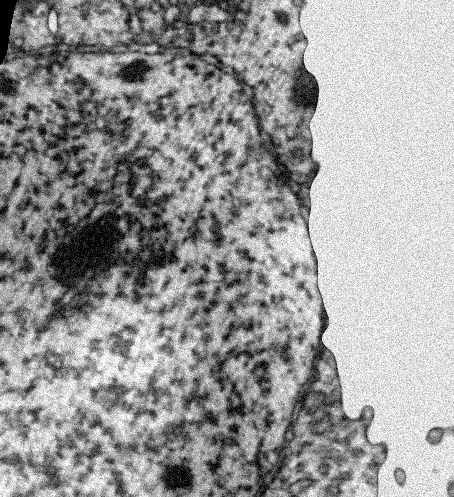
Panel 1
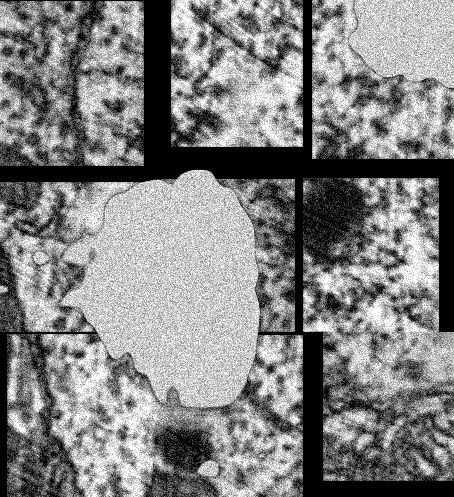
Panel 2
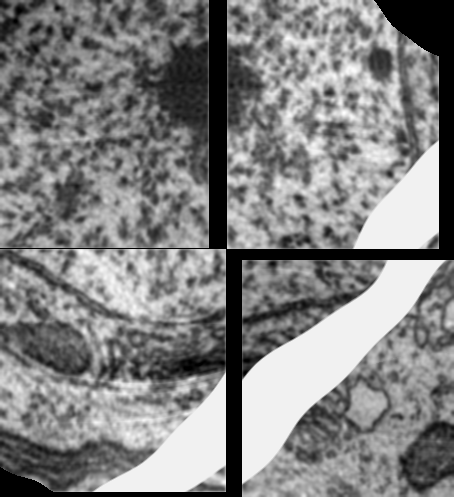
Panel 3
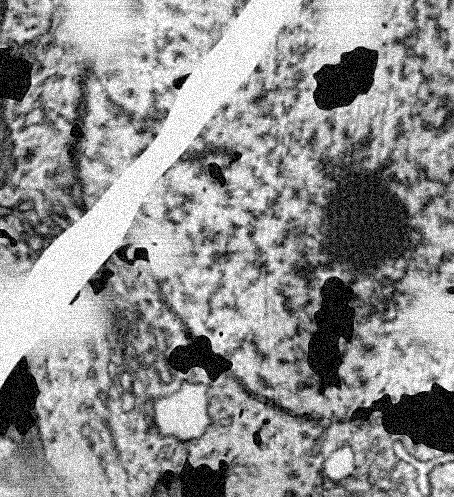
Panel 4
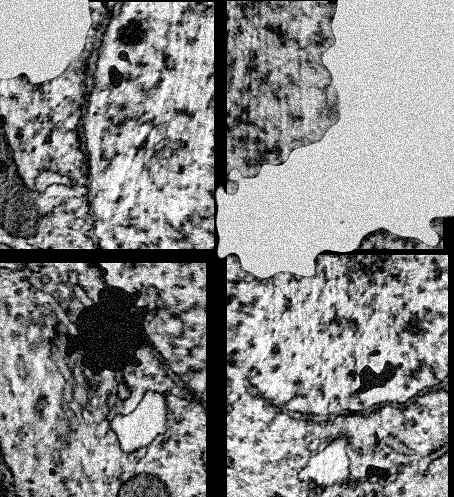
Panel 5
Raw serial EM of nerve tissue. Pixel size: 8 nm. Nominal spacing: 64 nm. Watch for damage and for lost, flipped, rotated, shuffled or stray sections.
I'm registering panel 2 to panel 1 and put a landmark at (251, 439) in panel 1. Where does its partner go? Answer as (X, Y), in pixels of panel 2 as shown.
(113, 84)

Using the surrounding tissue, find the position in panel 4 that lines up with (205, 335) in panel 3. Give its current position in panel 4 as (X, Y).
(143, 298)

